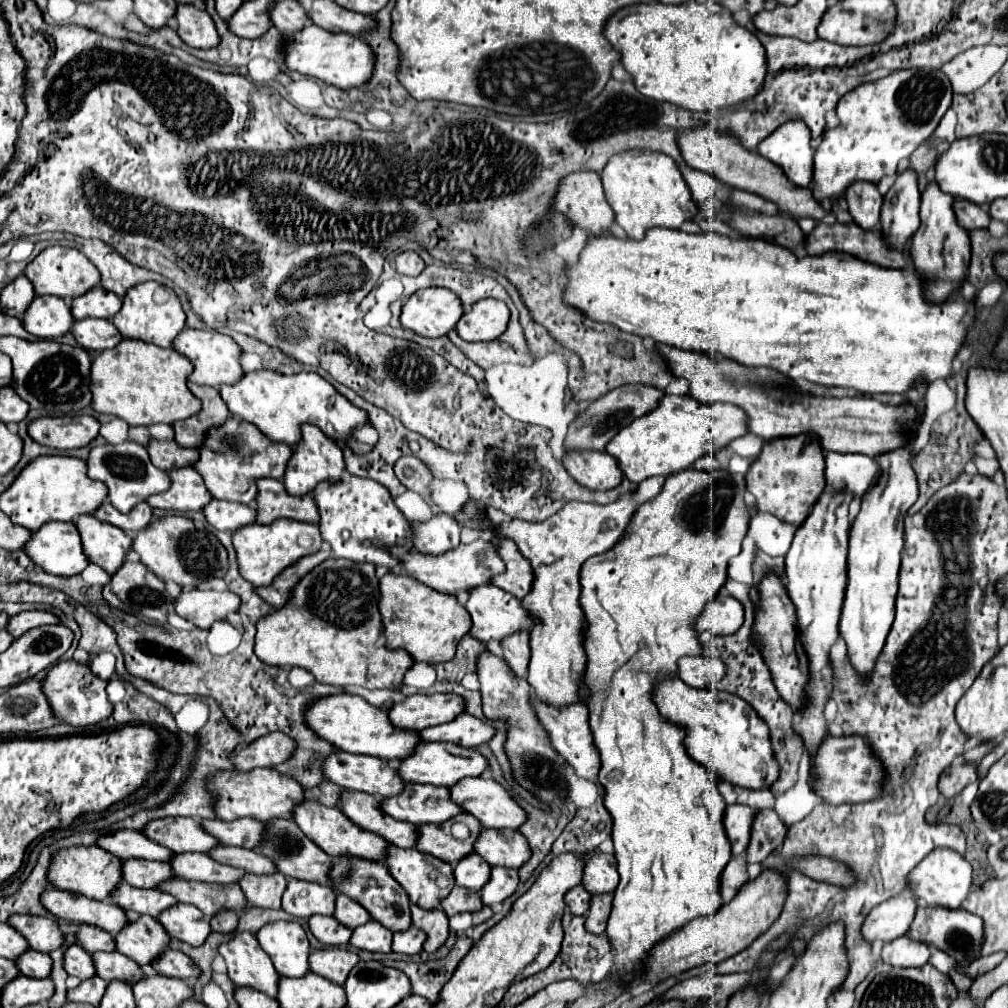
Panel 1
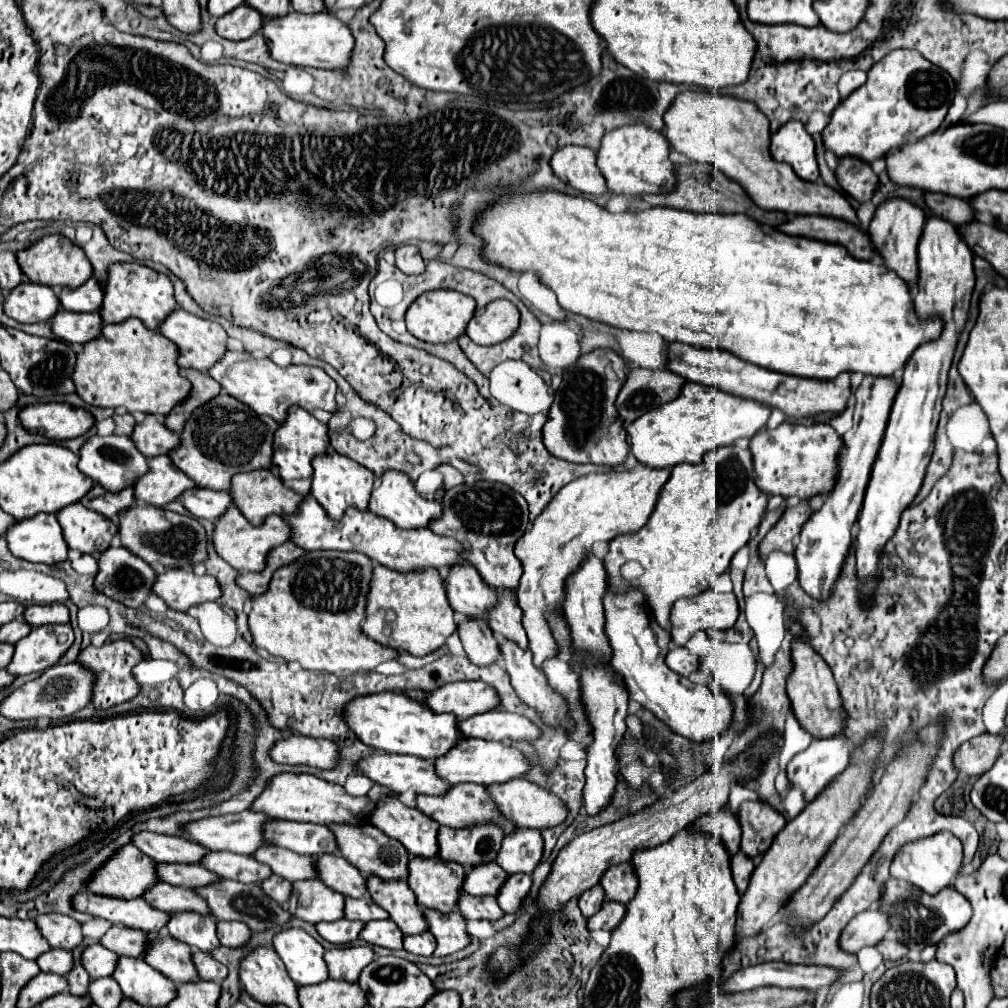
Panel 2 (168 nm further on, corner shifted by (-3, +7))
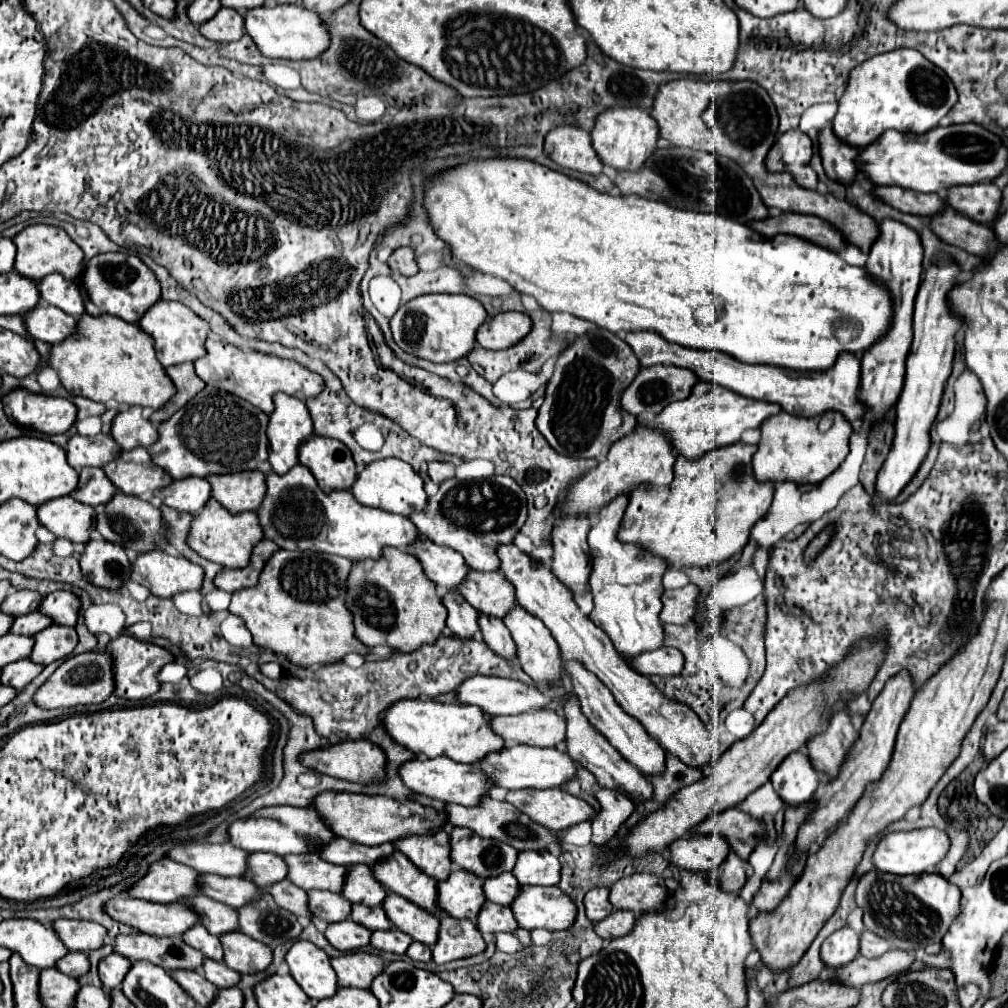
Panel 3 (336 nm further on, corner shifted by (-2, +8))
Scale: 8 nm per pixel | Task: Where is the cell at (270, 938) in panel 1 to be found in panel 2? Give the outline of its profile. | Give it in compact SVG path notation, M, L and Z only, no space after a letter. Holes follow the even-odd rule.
M288 928L274 936L274 950L298 986L320 984L330 978L324 948L300 928Z

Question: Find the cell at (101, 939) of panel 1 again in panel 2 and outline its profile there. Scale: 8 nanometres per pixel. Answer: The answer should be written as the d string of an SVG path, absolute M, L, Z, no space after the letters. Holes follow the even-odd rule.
M112 926L100 940L100 944L104 944L108 950L130 958L142 958L148 948L148 942L150 938L146 936L146 932L118 926Z

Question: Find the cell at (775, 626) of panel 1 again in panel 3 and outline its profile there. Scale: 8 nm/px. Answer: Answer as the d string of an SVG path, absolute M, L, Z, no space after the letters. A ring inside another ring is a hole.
M835 711L829 715L829 725L825 731L813 735L807 741L809 757L813 765L827 775L837 775L839 765L849 753L851 745L857 741L859 733L851 723L847 711Z

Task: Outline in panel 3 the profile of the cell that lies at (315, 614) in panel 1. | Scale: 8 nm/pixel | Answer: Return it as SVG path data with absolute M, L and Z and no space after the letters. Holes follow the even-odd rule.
M275 551L267 561L259 583L251 589L233 593L229 611L245 621L257 647L275 655L285 655L299 667L339 663L349 653L369 655L371 649L355 637L353 615L345 605L345 583L351 569L353 561L339 555Z

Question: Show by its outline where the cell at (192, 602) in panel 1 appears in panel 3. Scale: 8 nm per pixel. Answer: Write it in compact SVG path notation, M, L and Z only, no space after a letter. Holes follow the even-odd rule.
M161 551L139 555L131 573L131 581L147 587L161 599L173 599L183 591L199 591L203 579L205 571L199 565Z

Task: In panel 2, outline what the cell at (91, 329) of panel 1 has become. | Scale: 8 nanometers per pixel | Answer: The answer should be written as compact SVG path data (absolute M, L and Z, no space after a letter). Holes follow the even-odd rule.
M58 310L50 320L50 328L58 340L64 340L70 344L86 344L88 340L98 336L102 328L102 320L96 312L80 314L80 312Z

